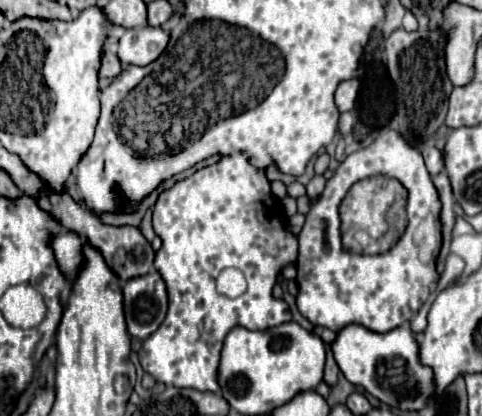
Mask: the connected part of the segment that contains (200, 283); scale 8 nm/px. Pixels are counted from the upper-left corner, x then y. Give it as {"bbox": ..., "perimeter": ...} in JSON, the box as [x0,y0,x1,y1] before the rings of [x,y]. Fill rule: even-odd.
{"bbox":[138,158,298,392],"perimeter":[[[222,158],[214,166],[206,166],[186,180],[176,182],[170,190],[162,192],[152,212],[154,232],[162,238],[162,248],[156,252],[154,268],[160,272],[168,286],[168,314],[160,328],[150,334],[138,350],[140,366],[152,374],[154,380],[176,386],[194,388],[200,392],[218,392],[218,364],[222,342],[234,326],[248,330],[268,330],[292,320],[290,308],[284,300],[272,296],[278,272],[296,262],[298,240],[282,224],[282,206],[270,192],[270,182],[262,170],[256,170],[246,158]],[[224,268],[238,268],[248,282],[248,290],[238,298],[228,298],[216,292],[216,278]]]}

